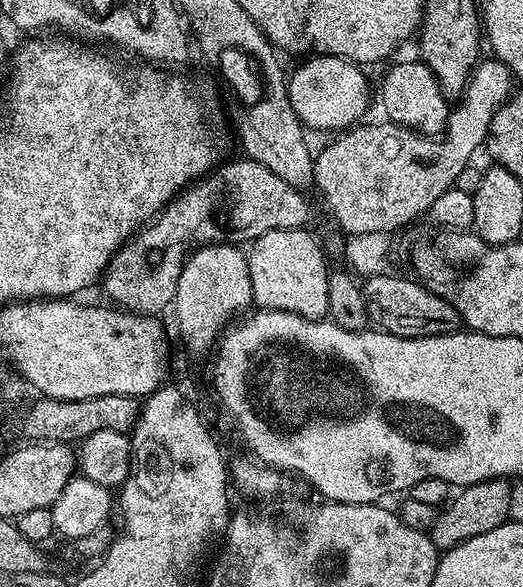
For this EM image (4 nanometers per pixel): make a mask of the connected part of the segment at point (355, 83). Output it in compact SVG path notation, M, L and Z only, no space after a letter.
M313 55L296 73L287 77L288 97L294 114L299 118L305 129L316 132L332 132L340 134L345 130L359 125L365 119L364 111L368 108L368 80L364 77L365 69L350 60L343 60L337 56Z

